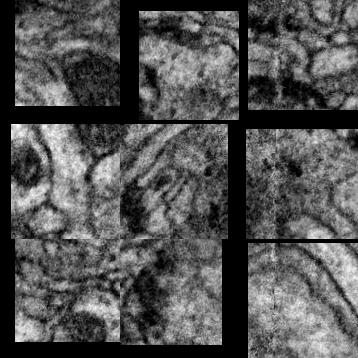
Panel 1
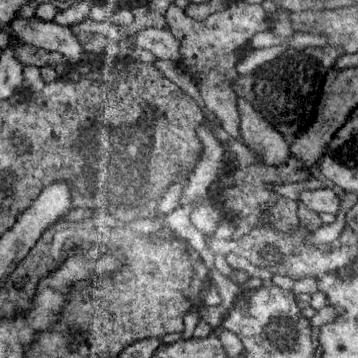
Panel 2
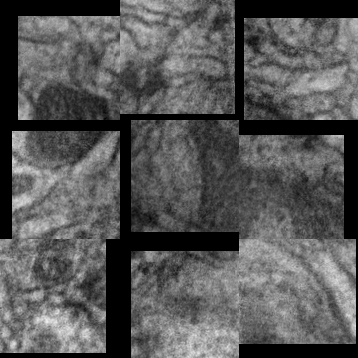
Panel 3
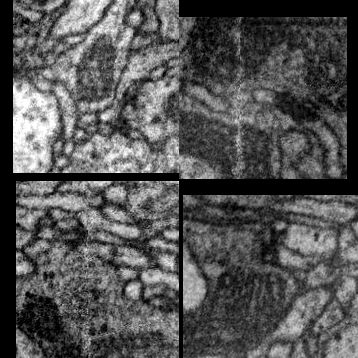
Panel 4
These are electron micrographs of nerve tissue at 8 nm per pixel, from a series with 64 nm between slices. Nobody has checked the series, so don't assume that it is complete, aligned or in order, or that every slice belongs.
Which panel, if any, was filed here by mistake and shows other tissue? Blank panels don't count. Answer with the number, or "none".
none

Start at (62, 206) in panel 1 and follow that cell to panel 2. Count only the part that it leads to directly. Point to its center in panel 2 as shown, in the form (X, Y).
(343, 90)

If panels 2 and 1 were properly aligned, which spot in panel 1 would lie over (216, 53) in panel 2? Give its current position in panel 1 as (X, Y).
(181, 86)

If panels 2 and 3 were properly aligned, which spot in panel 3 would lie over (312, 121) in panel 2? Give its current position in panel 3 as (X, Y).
(42, 150)

